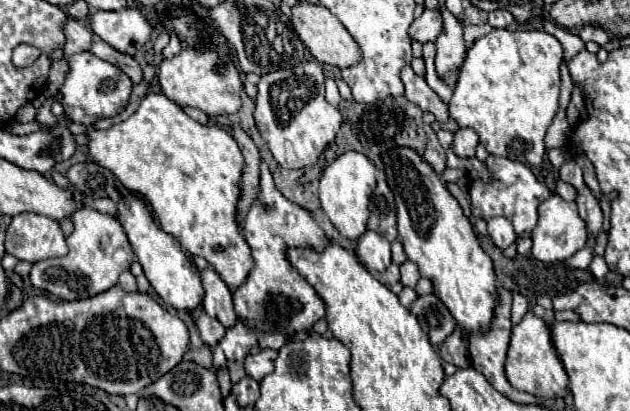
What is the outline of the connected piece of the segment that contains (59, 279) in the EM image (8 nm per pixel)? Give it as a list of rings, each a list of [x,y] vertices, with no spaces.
[[[81,207],[71,215],[71,221],[75,229],[67,237],[69,253],[59,259],[37,261],[33,263],[31,269],[33,287],[53,293],[59,299],[67,299],[67,301],[93,297],[97,293],[107,291],[109,287],[117,285],[119,273],[127,271],[129,265],[135,261],[127,233],[123,231],[121,223],[113,215],[99,213],[89,207]]]

